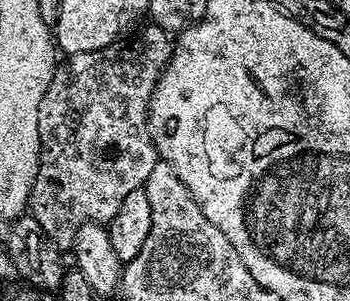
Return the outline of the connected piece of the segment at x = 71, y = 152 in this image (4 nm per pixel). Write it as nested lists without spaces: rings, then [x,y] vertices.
[[[146,24],[146,27],[139,32],[135,38],[127,37],[92,52],[80,52],[71,54],[65,59],[66,63],[59,65],[54,71],[52,80],[48,84],[48,92],[44,92],[44,100],[40,100],[40,116],[38,117],[38,127],[40,128],[40,140],[43,147],[48,148],[44,161],[39,165],[38,177],[34,179],[30,189],[30,200],[28,203],[29,217],[40,224],[40,228],[45,232],[46,237],[59,248],[73,247],[76,232],[85,222],[101,222],[108,224],[120,212],[120,204],[124,204],[125,198],[132,192],[143,189],[148,175],[152,173],[152,168],[160,161],[158,150],[154,147],[154,141],[150,138],[150,127],[146,124],[146,116],[150,112],[150,97],[160,80],[162,71],[170,63],[170,52],[172,49],[172,38],[167,31],[153,24]]]

